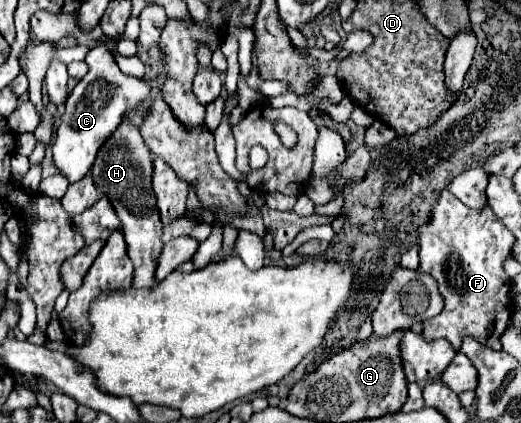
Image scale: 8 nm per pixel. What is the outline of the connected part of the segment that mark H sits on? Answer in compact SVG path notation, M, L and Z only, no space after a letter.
M122 122L120 128L112 134L112 138L100 148L96 162L92 166L92 176L96 182L96 188L106 194L116 208L116 214L120 218L120 228L124 232L126 244L128 244L128 256L134 262L134 288L154 288L158 280L154 280L158 254L162 252L162 222L160 212L156 206L156 196L150 186L152 182L152 156L138 132L136 126L130 122Z

